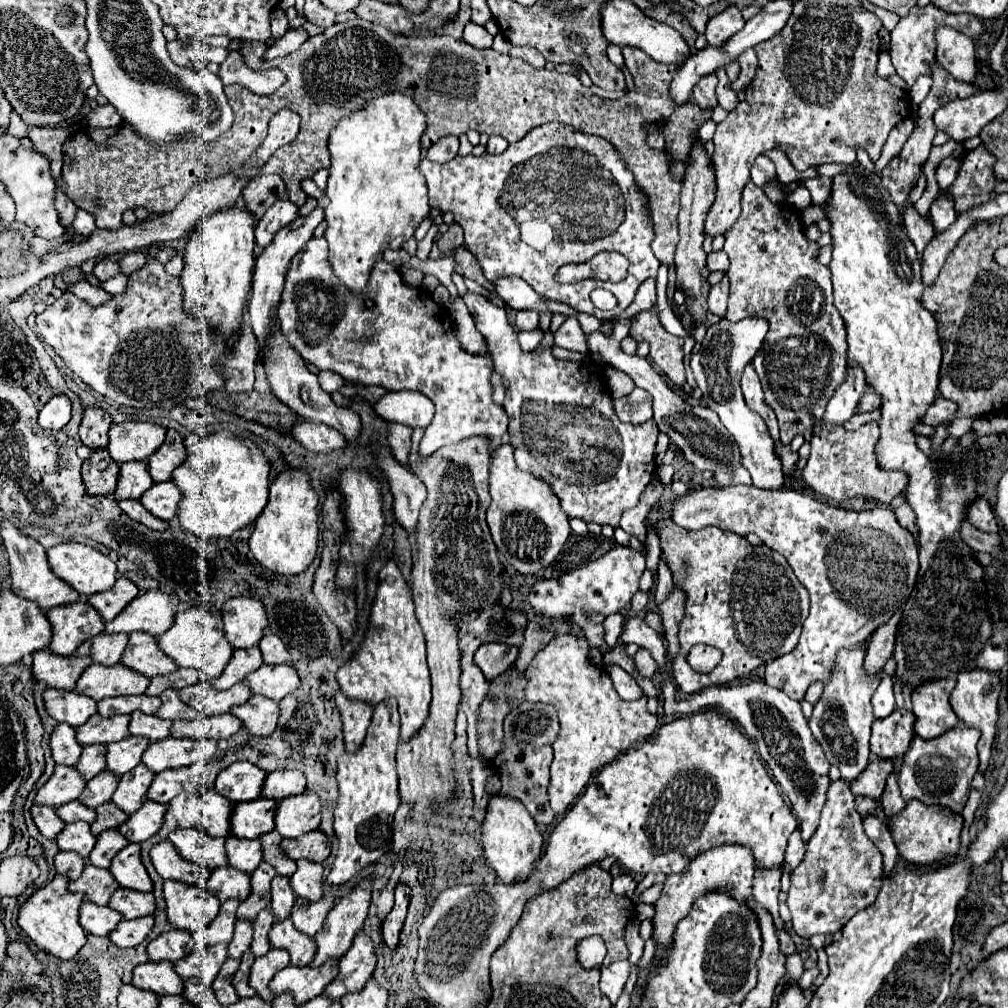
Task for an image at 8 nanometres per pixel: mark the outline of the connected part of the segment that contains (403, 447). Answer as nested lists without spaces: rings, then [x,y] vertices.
[[[390,424],[388,426],[388,446],[390,446],[390,452],[402,466],[406,466],[406,462],[408,462],[410,436],[412,436],[412,428],[408,428],[404,424]]]

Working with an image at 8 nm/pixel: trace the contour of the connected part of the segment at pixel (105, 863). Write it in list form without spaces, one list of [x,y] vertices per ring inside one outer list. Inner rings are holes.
[[[106,830],[98,836],[98,844],[94,846],[94,850],[90,852],[90,862],[98,868],[108,868],[112,858],[124,848],[128,846],[128,840],[116,830]]]

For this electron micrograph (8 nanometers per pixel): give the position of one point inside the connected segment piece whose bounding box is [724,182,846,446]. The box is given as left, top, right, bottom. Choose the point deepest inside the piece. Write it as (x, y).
(773, 272)

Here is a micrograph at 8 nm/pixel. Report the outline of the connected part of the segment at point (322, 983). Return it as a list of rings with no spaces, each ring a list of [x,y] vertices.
[[[338,960],[326,962],[318,968],[288,966],[272,978],[270,988],[276,996],[282,992],[292,992],[296,1004],[302,1004],[314,996],[320,996],[324,992],[324,988],[336,978],[336,974],[338,974]]]

